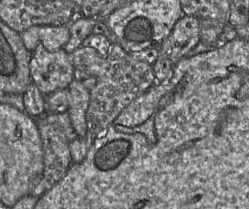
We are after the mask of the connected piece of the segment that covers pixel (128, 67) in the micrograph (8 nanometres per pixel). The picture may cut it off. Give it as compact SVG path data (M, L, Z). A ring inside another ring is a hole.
M112 43L105 57L91 47L79 47L69 56L75 69L91 74L97 79L96 85L90 90L90 101L86 111L87 131L93 139L106 133L109 125L123 109L156 82L152 66L135 60L118 43Z

